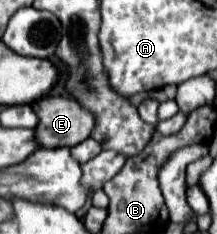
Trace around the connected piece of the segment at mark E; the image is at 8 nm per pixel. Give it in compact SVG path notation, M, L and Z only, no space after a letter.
M45 96L33 102L33 112L39 118L35 134L41 148L71 148L89 138L95 126L93 116L77 100L65 96Z

